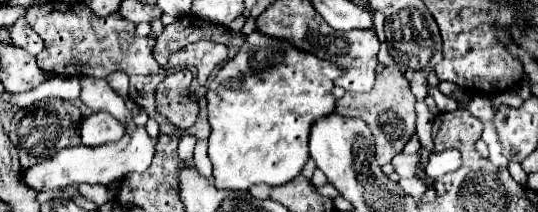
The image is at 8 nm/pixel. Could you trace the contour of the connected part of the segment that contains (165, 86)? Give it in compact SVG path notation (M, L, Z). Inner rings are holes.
M184 69L166 75L156 87L158 113L162 113L176 127L192 127L200 111L198 101L190 95L192 75Z

